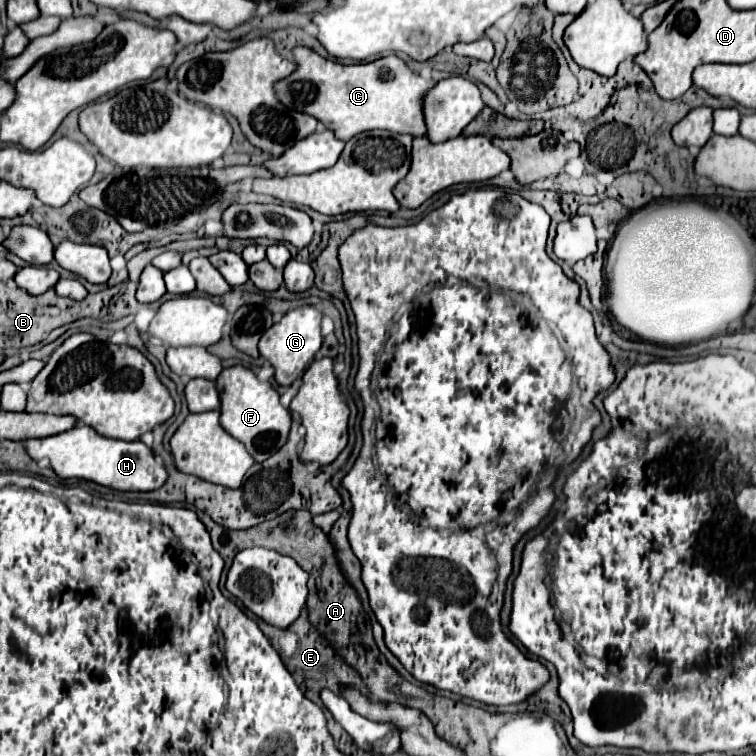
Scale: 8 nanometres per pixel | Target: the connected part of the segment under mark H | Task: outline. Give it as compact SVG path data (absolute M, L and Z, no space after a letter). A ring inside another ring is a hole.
M80 424L72 430L66 430L56 436L28 440L26 442L28 454L38 462L42 458L50 460L50 466L60 478L82 478L92 480L96 484L114 488L114 490L140 490L150 492L158 490L168 480L168 470L164 464L158 464L154 452L140 440L126 442L114 440L108 436L98 434L86 424Z

